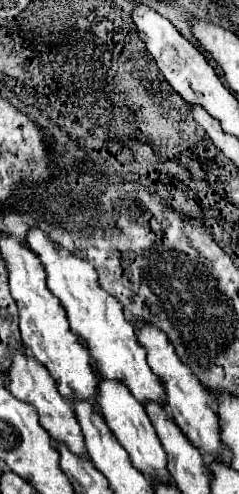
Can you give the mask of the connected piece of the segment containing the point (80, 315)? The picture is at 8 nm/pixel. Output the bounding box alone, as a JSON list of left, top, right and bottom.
[26,227,166,405]

